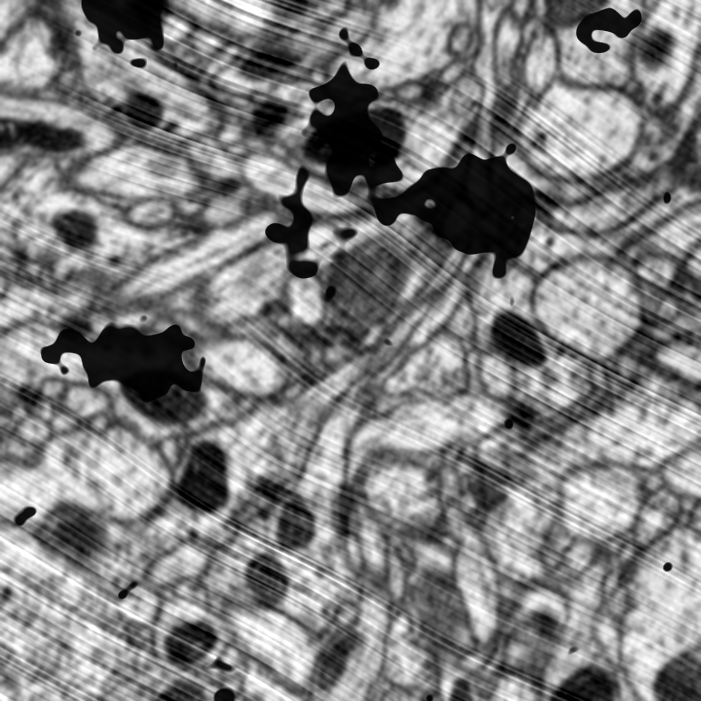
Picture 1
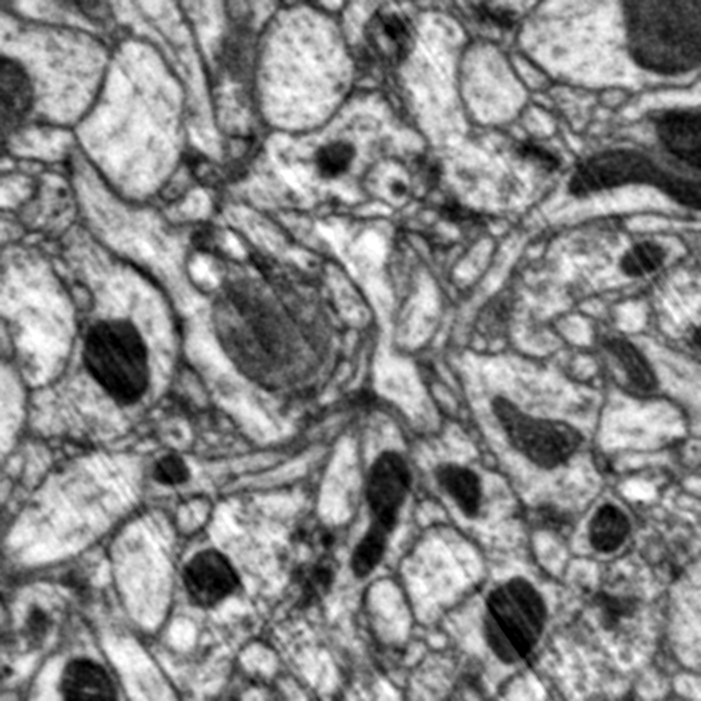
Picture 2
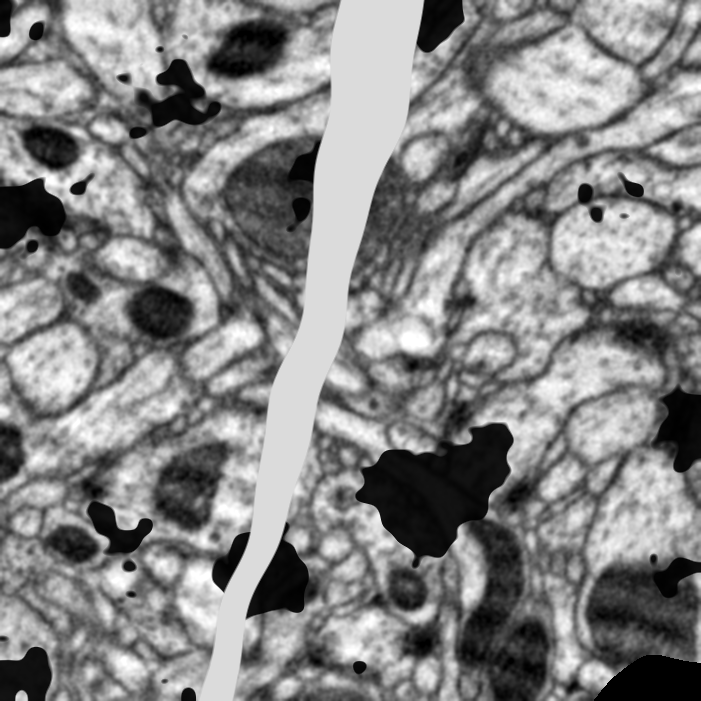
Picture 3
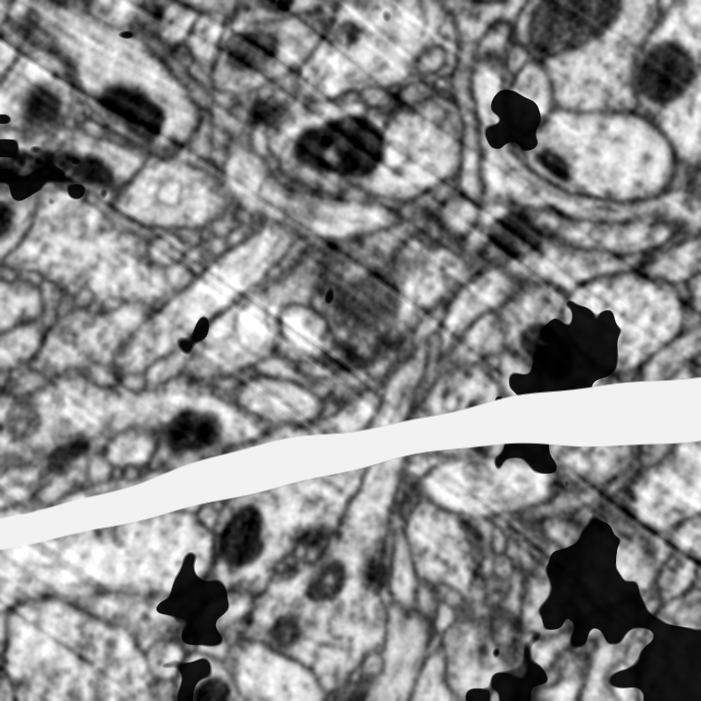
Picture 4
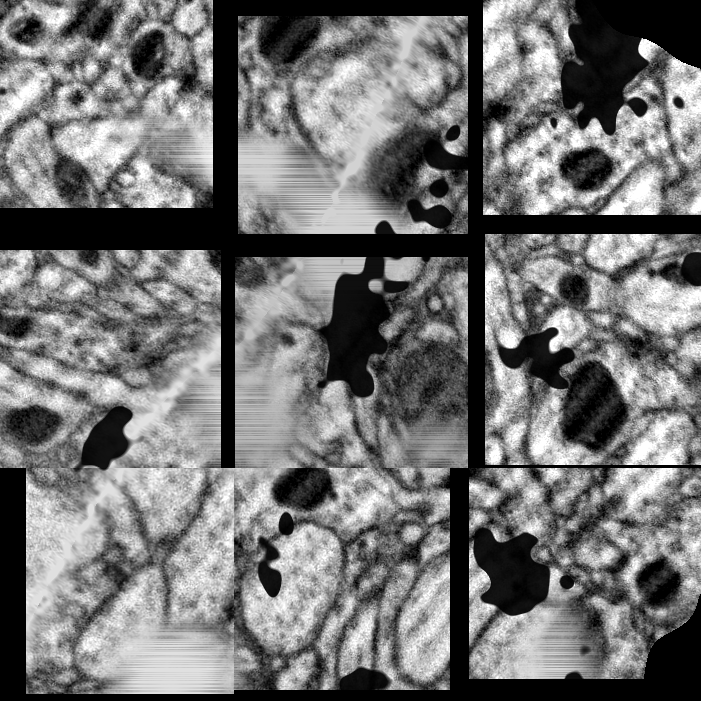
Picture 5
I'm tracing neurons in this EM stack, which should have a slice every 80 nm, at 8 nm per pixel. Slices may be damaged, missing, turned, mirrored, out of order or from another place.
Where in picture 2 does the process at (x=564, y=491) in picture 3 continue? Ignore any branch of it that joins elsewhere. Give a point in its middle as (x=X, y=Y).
(x=538, y=122)

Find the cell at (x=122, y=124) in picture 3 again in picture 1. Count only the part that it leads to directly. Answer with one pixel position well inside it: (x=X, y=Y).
(x=153, y=212)

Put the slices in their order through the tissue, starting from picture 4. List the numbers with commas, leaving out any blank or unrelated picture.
4, 1, 5, 2, 3

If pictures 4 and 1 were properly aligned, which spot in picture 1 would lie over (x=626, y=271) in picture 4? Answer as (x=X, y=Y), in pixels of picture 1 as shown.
(x=584, y=258)

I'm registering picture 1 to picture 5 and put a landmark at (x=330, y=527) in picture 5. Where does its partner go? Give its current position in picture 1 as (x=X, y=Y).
(x=534, y=296)

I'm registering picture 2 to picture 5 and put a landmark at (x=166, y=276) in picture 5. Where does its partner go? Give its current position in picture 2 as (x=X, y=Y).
(x=544, y=361)

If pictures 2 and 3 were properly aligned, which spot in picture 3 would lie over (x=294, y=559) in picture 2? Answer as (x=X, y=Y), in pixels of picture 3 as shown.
(x=79, y=219)

